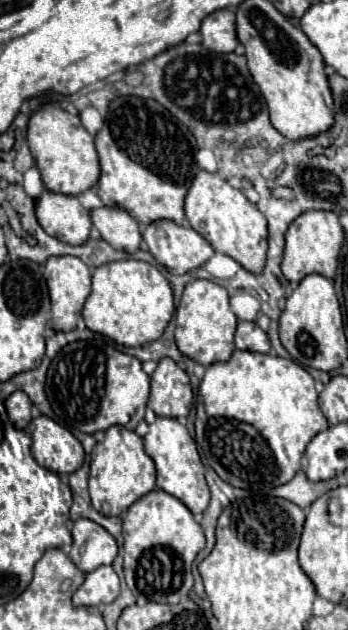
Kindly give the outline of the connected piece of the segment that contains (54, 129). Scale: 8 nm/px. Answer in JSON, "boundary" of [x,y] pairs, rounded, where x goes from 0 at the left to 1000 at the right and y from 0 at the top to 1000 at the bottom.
{"boundary":[[[141,163],[89,183],[78,224],[101,262],[118,271],[129,300],[181,310],[233,310],[279,294],[290,268],[273,227],[267,217],[233,202],[227,183],[198,183],[170,170],[170,163]]]}

